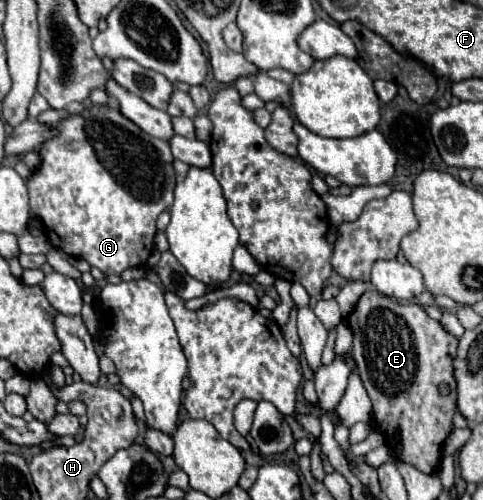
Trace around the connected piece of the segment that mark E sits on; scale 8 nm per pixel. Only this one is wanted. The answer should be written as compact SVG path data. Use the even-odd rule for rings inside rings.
M365 291L353 311L347 315L347 325L353 331L351 359L357 365L357 373L369 393L373 403L373 425L381 431L393 447L401 461L413 465L415 469L431 475L439 471L441 465L441 447L447 435L453 431L453 415L457 409L457 381L453 377L453 359L457 353L459 339L447 333L439 321L431 319L425 309L413 301L399 303L379 291ZM439 383L449 383L451 393L447 397L439 395Z

